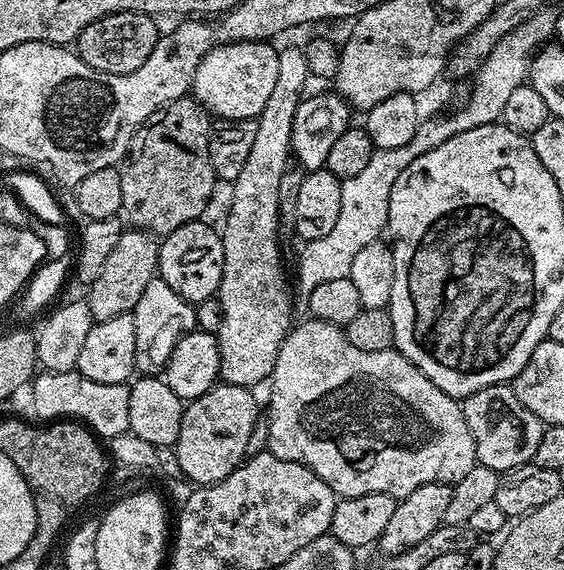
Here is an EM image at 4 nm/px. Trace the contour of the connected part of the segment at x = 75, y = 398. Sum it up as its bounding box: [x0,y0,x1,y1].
[30,371,130,439]

